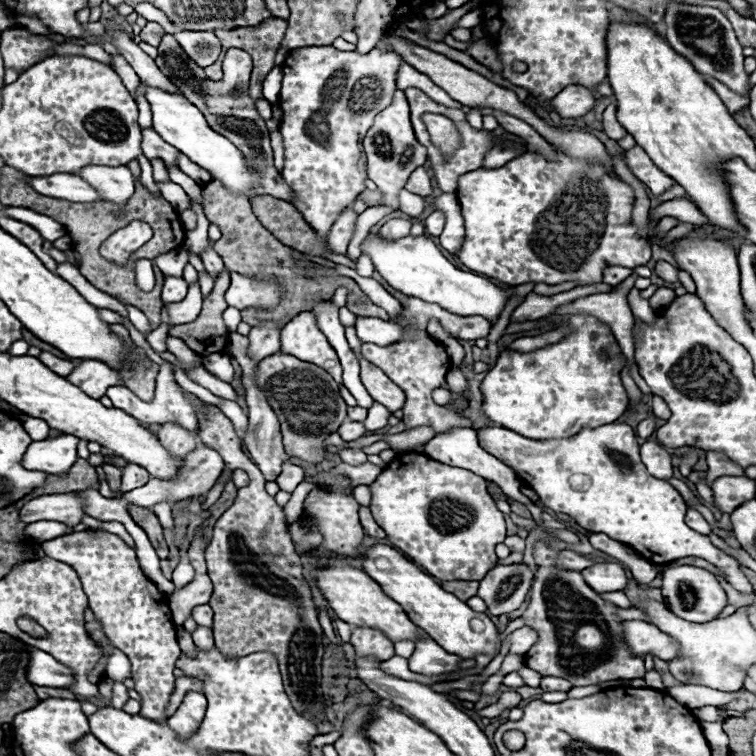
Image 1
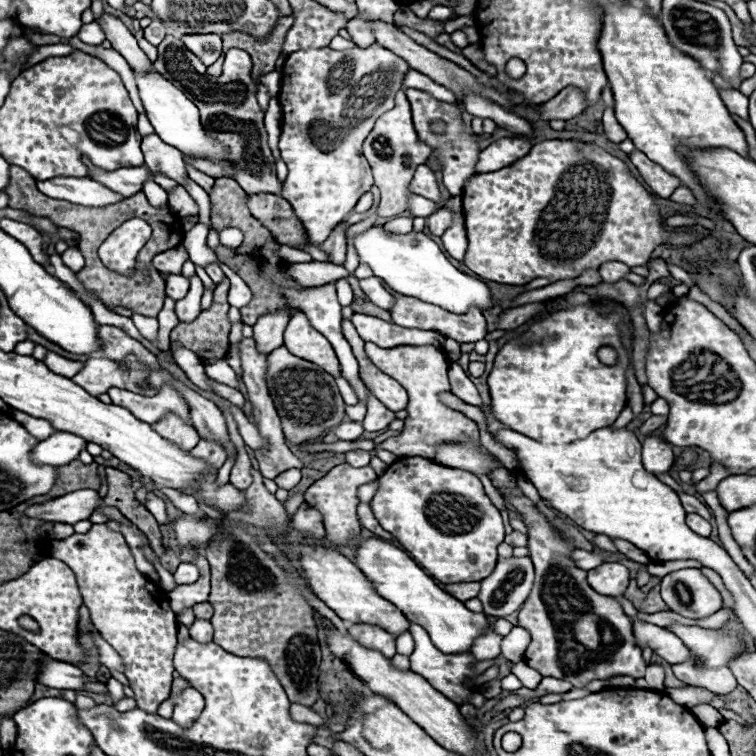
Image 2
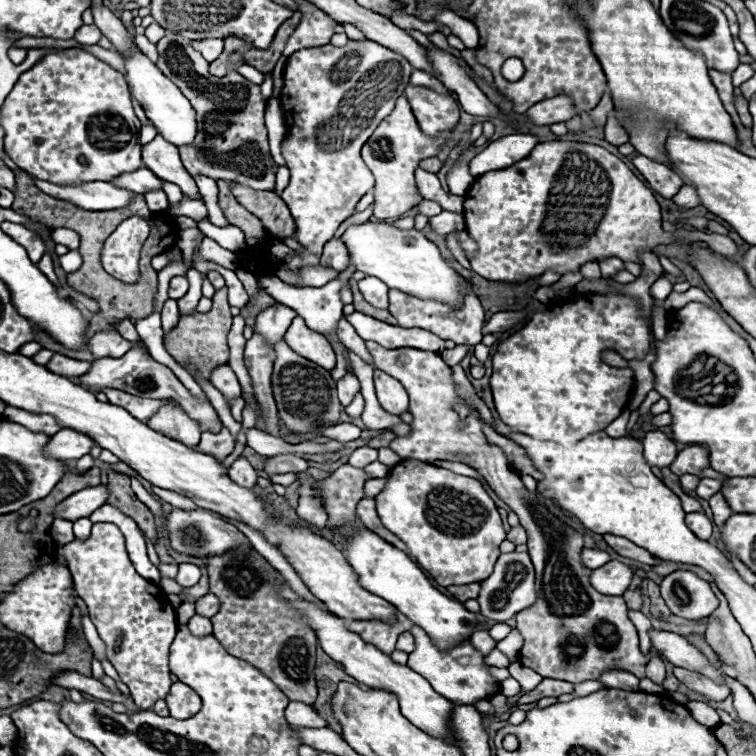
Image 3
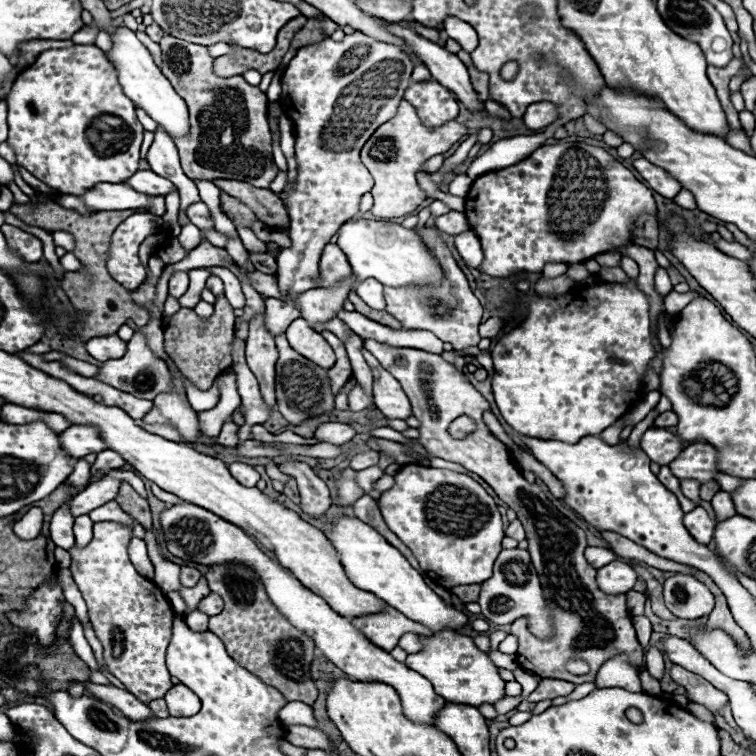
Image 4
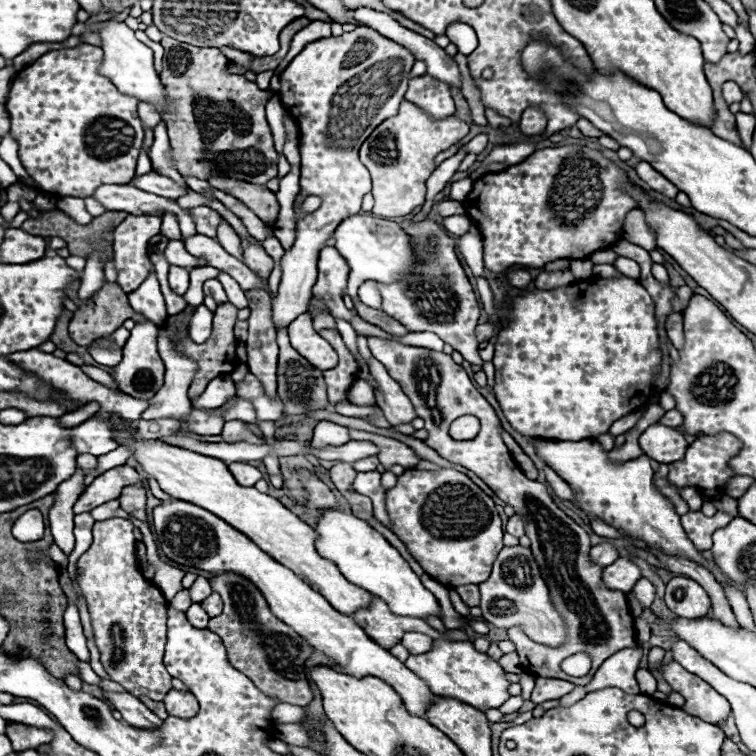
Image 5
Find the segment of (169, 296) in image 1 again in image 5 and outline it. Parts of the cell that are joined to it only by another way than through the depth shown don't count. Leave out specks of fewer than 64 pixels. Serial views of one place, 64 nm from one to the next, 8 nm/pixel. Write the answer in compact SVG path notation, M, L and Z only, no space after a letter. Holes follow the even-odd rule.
M170 266L170 274L168 274L168 280L170 280L170 288L176 292L176 294L184 294L188 290L188 270L182 268L182 266Z

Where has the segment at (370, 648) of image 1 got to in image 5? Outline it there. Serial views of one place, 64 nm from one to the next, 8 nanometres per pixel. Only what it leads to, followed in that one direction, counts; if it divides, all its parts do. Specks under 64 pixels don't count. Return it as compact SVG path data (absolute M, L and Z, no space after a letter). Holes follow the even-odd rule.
M372 596L372 602L366 608L360 608L352 614L352 618L356 620L358 626L364 628L364 632L378 642L380 646L384 646L386 650L390 646L396 646L400 642L400 638L406 632L422 632L428 634L430 638L450 638L450 640L468 640L464 630L446 630L444 634L434 630L432 626L428 626L422 618L404 618L404 616L394 616L388 606L380 600Z

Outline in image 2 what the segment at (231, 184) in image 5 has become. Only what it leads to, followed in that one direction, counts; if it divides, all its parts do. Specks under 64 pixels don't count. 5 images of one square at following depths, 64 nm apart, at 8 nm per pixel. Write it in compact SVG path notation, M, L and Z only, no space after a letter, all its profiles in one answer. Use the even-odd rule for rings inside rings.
M246 194L246 206L250 212L272 232L280 244L292 248L308 244L302 224L296 218L292 206L276 194Z

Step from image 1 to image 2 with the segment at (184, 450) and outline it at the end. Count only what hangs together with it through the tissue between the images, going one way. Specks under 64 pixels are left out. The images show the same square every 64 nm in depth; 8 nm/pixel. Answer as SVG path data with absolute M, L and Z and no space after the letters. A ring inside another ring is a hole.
M172 412L164 414L156 424L152 424L152 428L162 438L168 438L172 442L178 442L178 446L184 446L184 450L192 450L192 446L196 446L196 442L200 440L196 428Z

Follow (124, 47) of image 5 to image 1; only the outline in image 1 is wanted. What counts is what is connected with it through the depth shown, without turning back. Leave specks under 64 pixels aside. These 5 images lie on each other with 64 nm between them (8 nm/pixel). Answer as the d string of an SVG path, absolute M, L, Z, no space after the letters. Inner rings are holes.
M142 82L142 86L144 86L144 96L150 104L154 130L168 144L172 144L182 154L186 154L192 162L206 168L212 174L212 178L222 180L226 188L252 198L254 194L250 194L250 188L258 180L258 174L250 166L244 164L244 158L242 158L240 150L236 150L236 146L232 146L232 142L228 142L226 138L220 138L220 134L216 134L212 128L208 128L200 110L196 106L192 106L186 98L182 98L178 94L172 94L172 92L166 92L162 88L152 88L146 82Z

